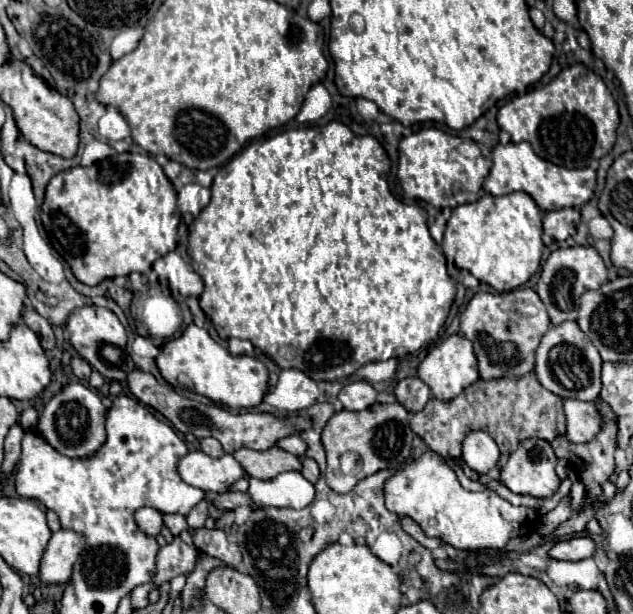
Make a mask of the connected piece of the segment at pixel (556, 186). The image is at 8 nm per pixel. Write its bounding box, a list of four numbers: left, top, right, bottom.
[484,142,596,210]

